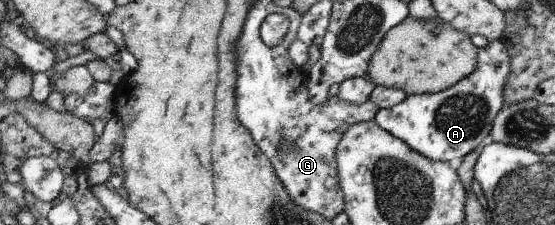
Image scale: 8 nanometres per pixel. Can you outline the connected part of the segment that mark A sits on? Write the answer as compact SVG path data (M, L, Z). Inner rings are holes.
M502 39L489 41L479 51L477 68L467 78L462 78L448 89L436 93L412 94L397 106L381 108L376 122L423 156L459 164L473 149L482 147L482 141L491 133L493 122L504 106L505 83L509 79L512 56Z

